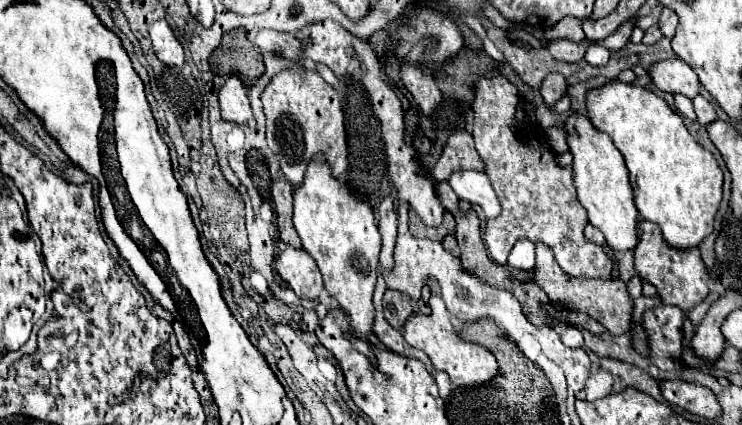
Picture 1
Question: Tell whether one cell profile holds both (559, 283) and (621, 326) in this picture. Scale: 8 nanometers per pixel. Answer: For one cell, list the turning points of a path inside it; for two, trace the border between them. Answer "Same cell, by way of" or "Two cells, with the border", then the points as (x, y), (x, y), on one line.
Same cell, by way of (596, 295)

